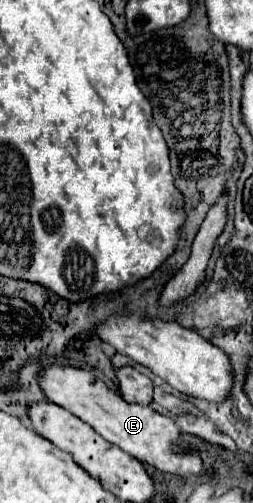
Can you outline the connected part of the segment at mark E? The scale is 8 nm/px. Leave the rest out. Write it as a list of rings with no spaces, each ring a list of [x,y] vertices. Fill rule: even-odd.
[[[45,365],[41,367],[37,381],[39,381],[43,395],[51,403],[67,409],[69,413],[79,417],[83,423],[89,423],[103,439],[121,447],[131,457],[145,461],[167,473],[189,475],[189,473],[201,471],[201,459],[197,453],[183,453],[183,455],[173,453],[171,445],[175,443],[175,439],[179,439],[179,429],[169,417],[153,411],[149,405],[127,403],[119,393],[111,391],[89,369],[65,367],[65,365]]]

